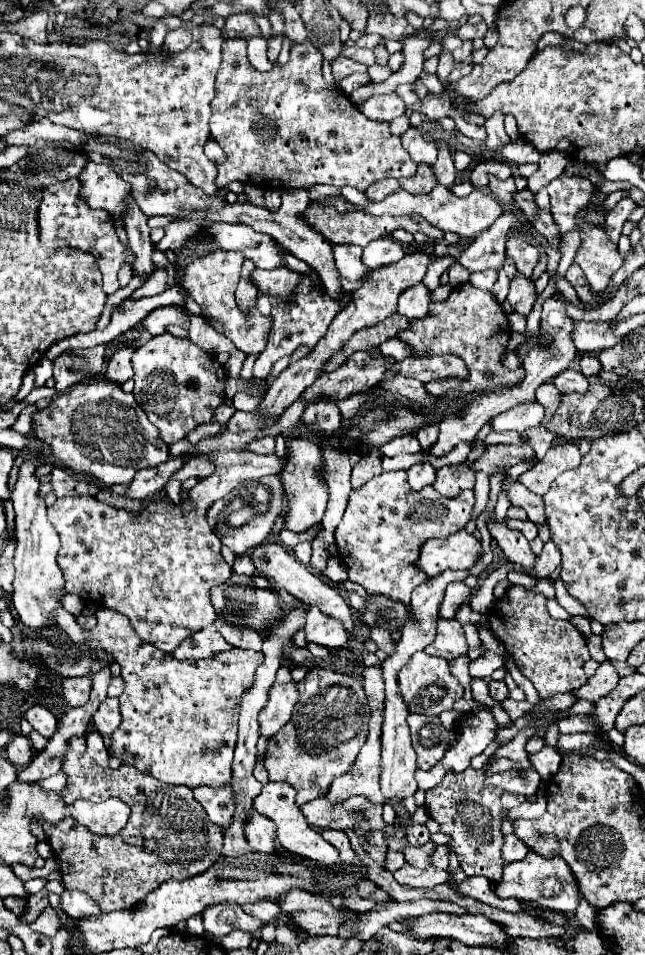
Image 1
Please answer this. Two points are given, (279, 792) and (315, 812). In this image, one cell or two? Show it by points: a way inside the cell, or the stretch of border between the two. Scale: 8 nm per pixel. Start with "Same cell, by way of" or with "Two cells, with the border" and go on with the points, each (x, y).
Two cells, with the border (301, 806), (306, 821), (308, 822), (308, 825), (311, 825), (311, 828), (315, 828), (320, 831)

